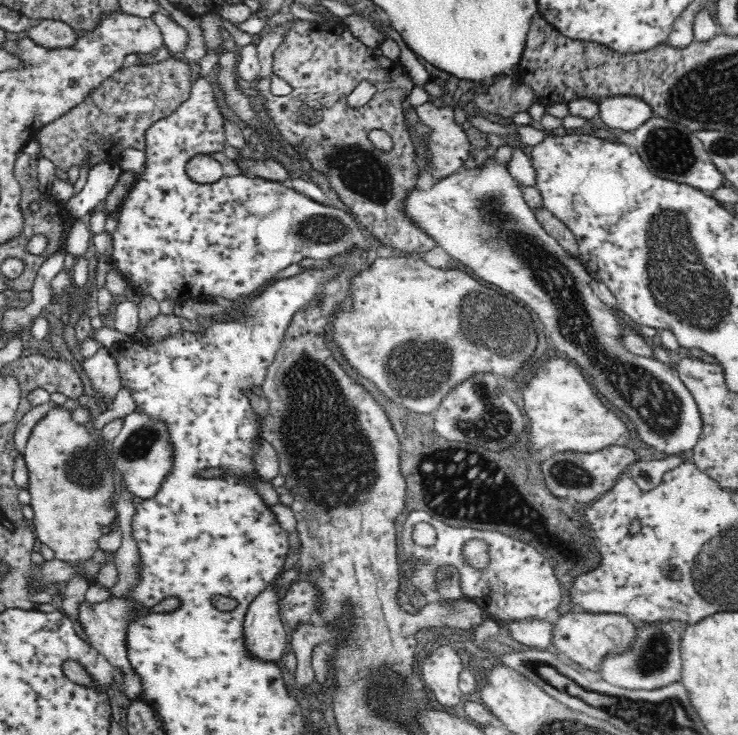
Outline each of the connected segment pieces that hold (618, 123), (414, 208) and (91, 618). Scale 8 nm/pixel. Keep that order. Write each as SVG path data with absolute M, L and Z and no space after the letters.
M632 95L604 97L596 100L596 103L600 120L611 129L620 128L620 130L630 132L653 116L650 106Z
M509 145L499 146L496 149L496 157L483 169L475 168L470 171L461 169L459 172L448 175L445 179L442 177L442 179L438 180L437 183L428 191L422 191L418 188L416 188L416 190L412 190L412 192L410 192L410 196L406 198L406 202L404 202L406 203L406 206L403 208L406 209L409 218L414 219L415 224L418 224L426 234L430 235L431 238L434 238L444 251L450 253L451 257L456 261L458 260L463 262L465 266L462 268L469 266L473 270L472 272L482 278L482 280L486 280L486 282L498 286L498 288L509 292L510 295L514 294L516 299L522 300L530 310L536 312L540 318L540 322L542 322L546 327L546 330L550 332L550 338L552 338L552 342L556 344L556 348L558 348L560 352L564 353L568 360L572 361L579 367L581 373L585 374L585 377L590 379L590 384L598 390L598 394L600 394L602 398L606 398L606 402L608 402L610 406L614 406L622 416L626 417L626 420L628 420L632 426L635 426L634 432L636 432L638 440L641 440L644 444L647 444L652 448L656 448L656 450L660 450L660 452L664 452L667 455L677 457L683 454L690 455L702 430L702 415L700 415L700 409L698 409L698 403L696 403L694 395L690 393L690 390L688 390L688 387L686 387L686 384L684 384L684 381L680 378L679 372L675 366L662 363L662 361L656 358L642 357L638 354L633 354L630 350L627 350L623 339L625 324L622 324L619 319L616 320L616 316L612 313L610 307L592 293L592 290L589 287L589 282L591 281L592 276L589 274L585 264L578 258L568 258L569 254L564 252L556 240L549 236L547 230L544 231L542 229L542 226L537 222L532 212L532 208L530 208L528 203L525 201L525 198L522 198L522 193L519 189L519 182L512 178L508 171L506 171L506 165L504 165L504 163L508 162L510 158L512 158L512 151L513 148Z
M110 596L109 599L98 603L90 603L88 600L83 600L78 603L77 607L77 623L79 623L79 630L87 636L89 643L96 647L96 650L98 650L102 656L106 657L106 660L108 660L114 668L121 668L125 671L123 686L125 687L124 694L126 694L128 699L131 702L134 702L134 699L142 700L140 677L130 666L130 661L128 660L126 652L125 628L129 612L133 611L133 608L131 608L131 601Z

